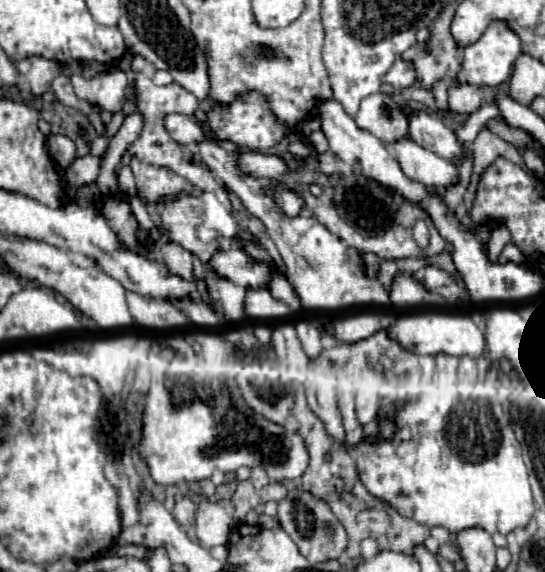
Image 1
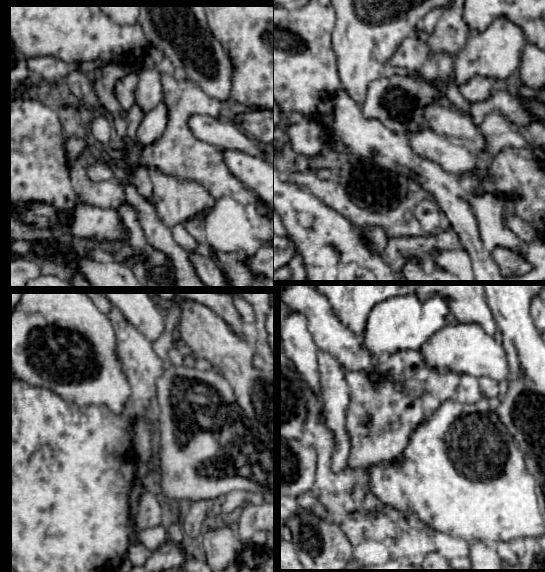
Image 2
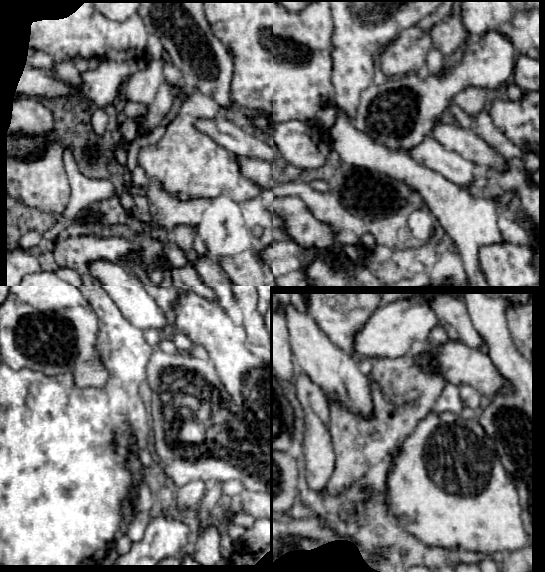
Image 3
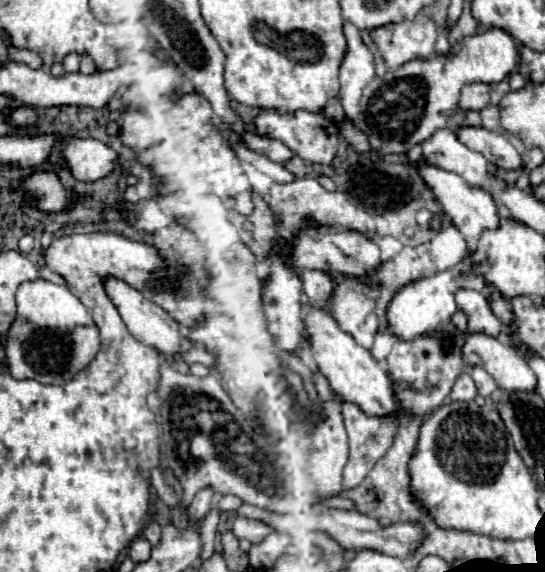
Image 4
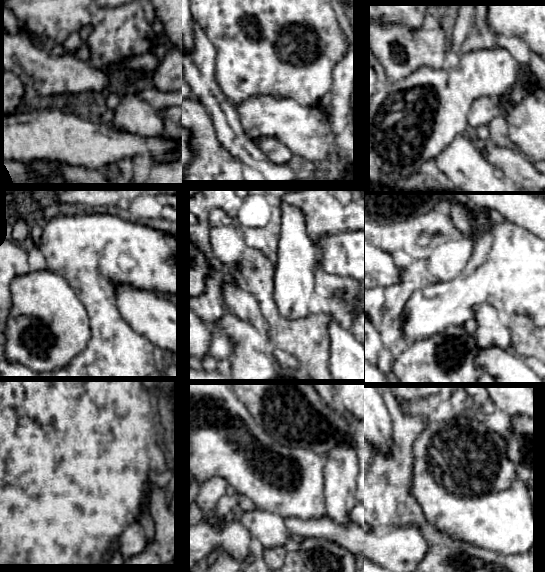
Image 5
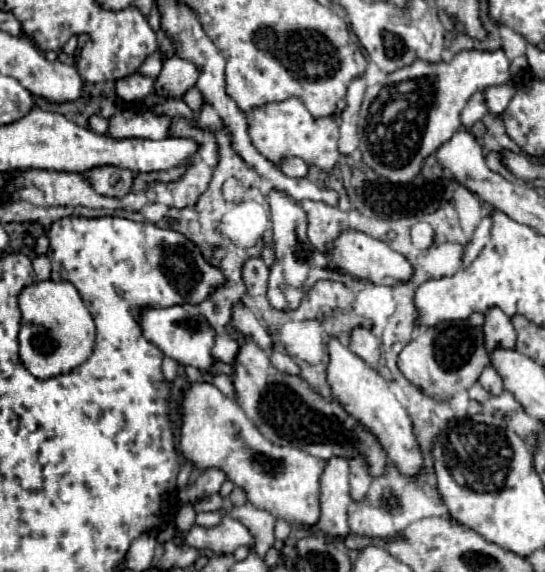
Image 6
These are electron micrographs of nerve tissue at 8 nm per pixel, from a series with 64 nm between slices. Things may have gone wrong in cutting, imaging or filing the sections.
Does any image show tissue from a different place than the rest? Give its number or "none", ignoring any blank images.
none

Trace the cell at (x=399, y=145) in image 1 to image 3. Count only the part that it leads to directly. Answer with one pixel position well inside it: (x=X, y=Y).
(x=430, y=153)

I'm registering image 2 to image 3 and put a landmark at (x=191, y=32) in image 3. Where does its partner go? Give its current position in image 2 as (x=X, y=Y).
(x=194, y=36)

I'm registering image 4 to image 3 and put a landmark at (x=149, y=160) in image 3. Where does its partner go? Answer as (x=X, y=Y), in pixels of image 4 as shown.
(x=145, y=164)

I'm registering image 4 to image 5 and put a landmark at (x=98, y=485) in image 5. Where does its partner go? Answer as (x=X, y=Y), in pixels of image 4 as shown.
(x=109, y=500)

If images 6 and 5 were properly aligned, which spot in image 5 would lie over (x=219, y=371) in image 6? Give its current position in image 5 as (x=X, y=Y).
(x=227, y=368)

